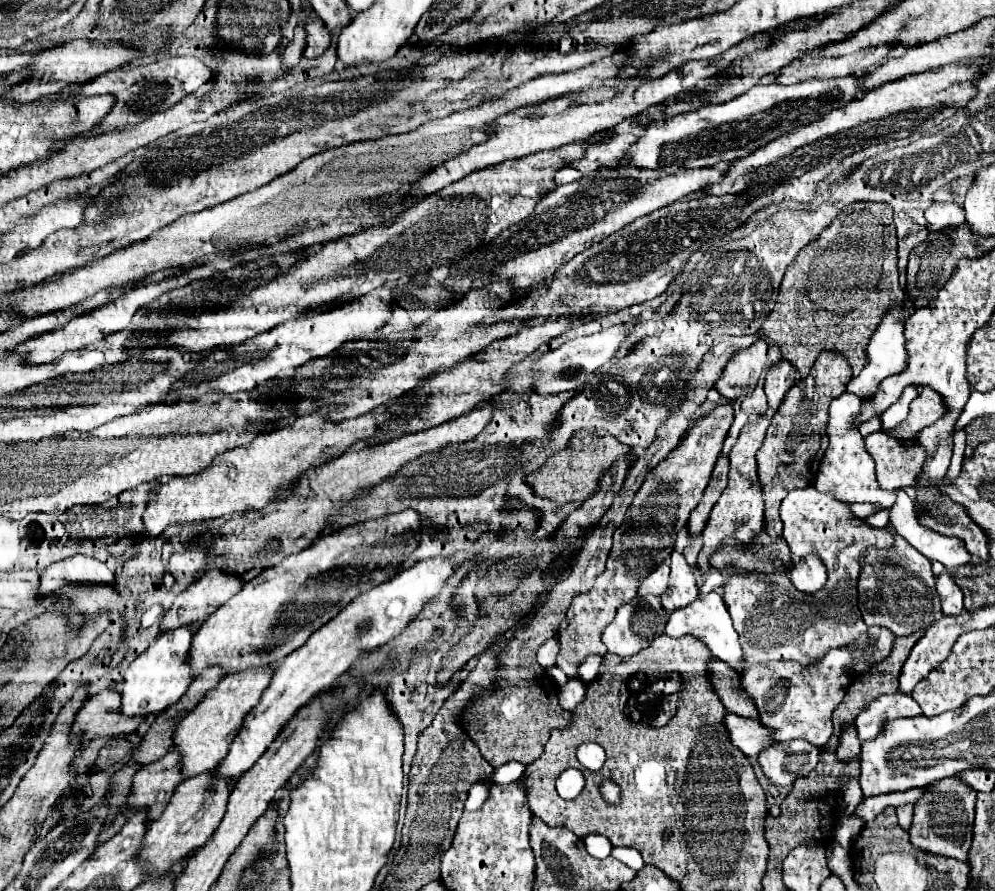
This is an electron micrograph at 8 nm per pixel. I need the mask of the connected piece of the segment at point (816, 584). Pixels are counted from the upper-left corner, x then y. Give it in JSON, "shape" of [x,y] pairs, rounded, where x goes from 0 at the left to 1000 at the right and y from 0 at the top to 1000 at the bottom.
{"shape":[[[809,623],[807,627],[797,630],[797,636],[793,641],[793,650],[797,652],[797,657],[803,663],[819,666],[831,652],[831,643],[829,641],[831,639],[829,639],[829,634],[827,634],[823,623]]]}

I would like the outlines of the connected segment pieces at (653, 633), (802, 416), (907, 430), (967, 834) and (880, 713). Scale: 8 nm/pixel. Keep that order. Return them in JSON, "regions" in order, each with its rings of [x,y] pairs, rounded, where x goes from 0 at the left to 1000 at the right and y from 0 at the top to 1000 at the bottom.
{"regions":[[[[648,668],[640,675],[634,675],[634,677],[628,677],[620,684],[620,690],[618,695],[608,704],[606,713],[604,713],[604,719],[608,722],[610,731],[612,733],[618,733],[622,737],[634,737],[634,735],[640,735],[642,731],[646,731],[648,726],[652,726],[652,722],[666,710],[668,706],[668,695],[670,695],[670,688],[666,686],[664,681],[664,675],[662,670],[658,668]]],[[[825,394],[821,405],[817,407],[811,423],[801,425],[801,430],[793,437],[787,446],[785,457],[779,461],[775,477],[771,481],[769,495],[761,506],[761,522],[763,522],[763,538],[769,547],[769,598],[781,603],[785,600],[785,582],[783,582],[783,567],[785,560],[795,549],[805,549],[815,544],[821,535],[823,520],[827,508],[833,499],[831,490],[831,473],[833,473],[833,452],[849,441],[849,432],[857,423],[853,405],[845,396]]],[[[928,437],[924,448],[914,455],[912,470],[897,481],[887,481],[885,477],[885,484],[899,493],[920,493],[926,481],[938,477],[946,468],[946,461],[950,461],[950,457],[946,457],[946,443],[938,437]]],[[[950,872],[934,879],[928,895],[920,901],[918,924],[914,930],[916,946],[928,955],[970,966],[978,942],[980,895],[982,890],[968,874],[962,872]]],[[[883,780],[879,787],[873,789],[861,805],[859,805],[859,818],[861,827],[865,832],[873,832],[881,827],[881,820],[885,820],[885,811],[902,805],[920,805],[926,802],[926,796],[916,785],[916,780]]]]}

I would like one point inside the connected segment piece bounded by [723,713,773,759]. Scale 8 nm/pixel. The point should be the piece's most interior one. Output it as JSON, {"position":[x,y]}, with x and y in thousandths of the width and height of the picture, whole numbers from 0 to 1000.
{"position":[755,828]}

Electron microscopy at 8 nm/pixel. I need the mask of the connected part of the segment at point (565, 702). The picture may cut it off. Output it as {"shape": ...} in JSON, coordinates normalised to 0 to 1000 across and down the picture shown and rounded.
{"shape":[[[572,762],[572,767],[568,767],[562,773],[562,791],[568,798],[576,798],[576,793],[580,793],[580,789],[584,789],[586,782],[588,782],[588,769],[580,767],[580,762]]]}

